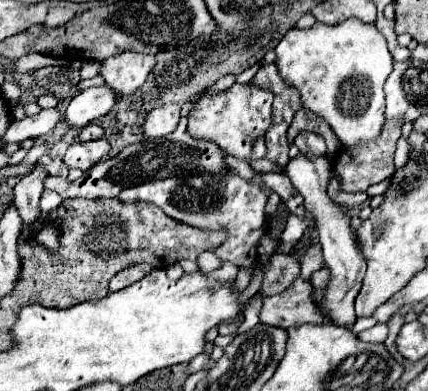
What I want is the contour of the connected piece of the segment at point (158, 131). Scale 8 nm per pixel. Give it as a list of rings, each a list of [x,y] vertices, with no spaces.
[[[164,105],[156,107],[144,123],[146,137],[166,137],[170,135],[180,121],[180,105]]]

